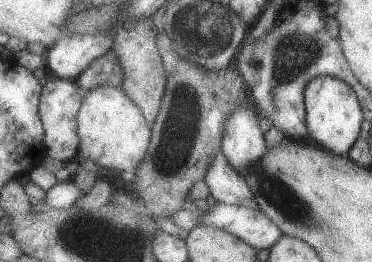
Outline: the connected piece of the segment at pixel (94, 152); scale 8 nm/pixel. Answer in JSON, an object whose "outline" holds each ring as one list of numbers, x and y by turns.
{"outline":[[103,84,88,91,78,119,82,138,80,162,91,159,99,166,115,168,126,176,139,172,149,156,154,128,144,109,129,96,124,86]]}

